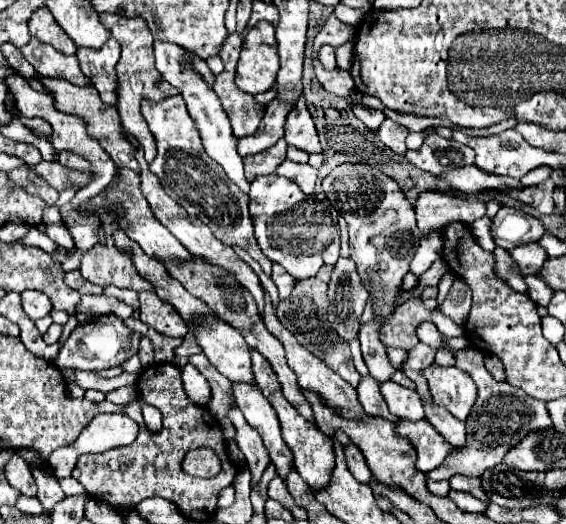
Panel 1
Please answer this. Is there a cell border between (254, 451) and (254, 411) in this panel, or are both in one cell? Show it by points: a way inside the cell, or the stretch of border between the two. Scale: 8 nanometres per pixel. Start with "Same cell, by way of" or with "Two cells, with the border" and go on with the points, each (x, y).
Two cells, with the border (236, 406), (245, 416), (247, 423), (260, 435), (263, 445), (268, 451), (268, 458), (270, 458), (271, 463)

